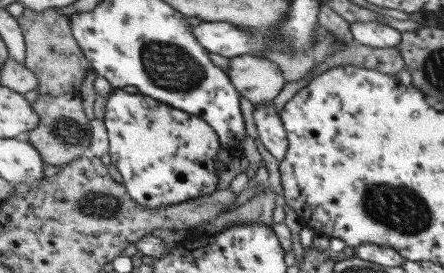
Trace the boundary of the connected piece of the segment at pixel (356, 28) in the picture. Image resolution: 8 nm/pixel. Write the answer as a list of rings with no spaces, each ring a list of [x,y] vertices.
[[[352,22],[350,31],[355,43],[373,48],[396,47],[402,39],[402,32],[382,22]]]

